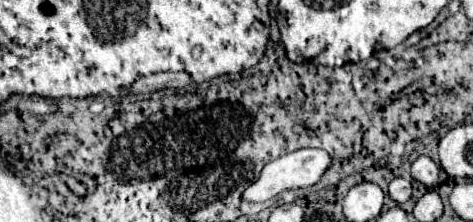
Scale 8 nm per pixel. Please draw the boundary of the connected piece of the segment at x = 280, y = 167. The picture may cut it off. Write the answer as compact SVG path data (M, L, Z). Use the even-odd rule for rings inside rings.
M301 148L295 152L289 152L285 156L279 156L277 160L269 162L259 180L253 182L247 190L245 190L245 200L249 202L265 202L277 194L281 194L283 190L291 190L291 188L307 188L313 186L321 180L321 176L327 172L327 168L331 166L331 156L321 150L321 148Z

